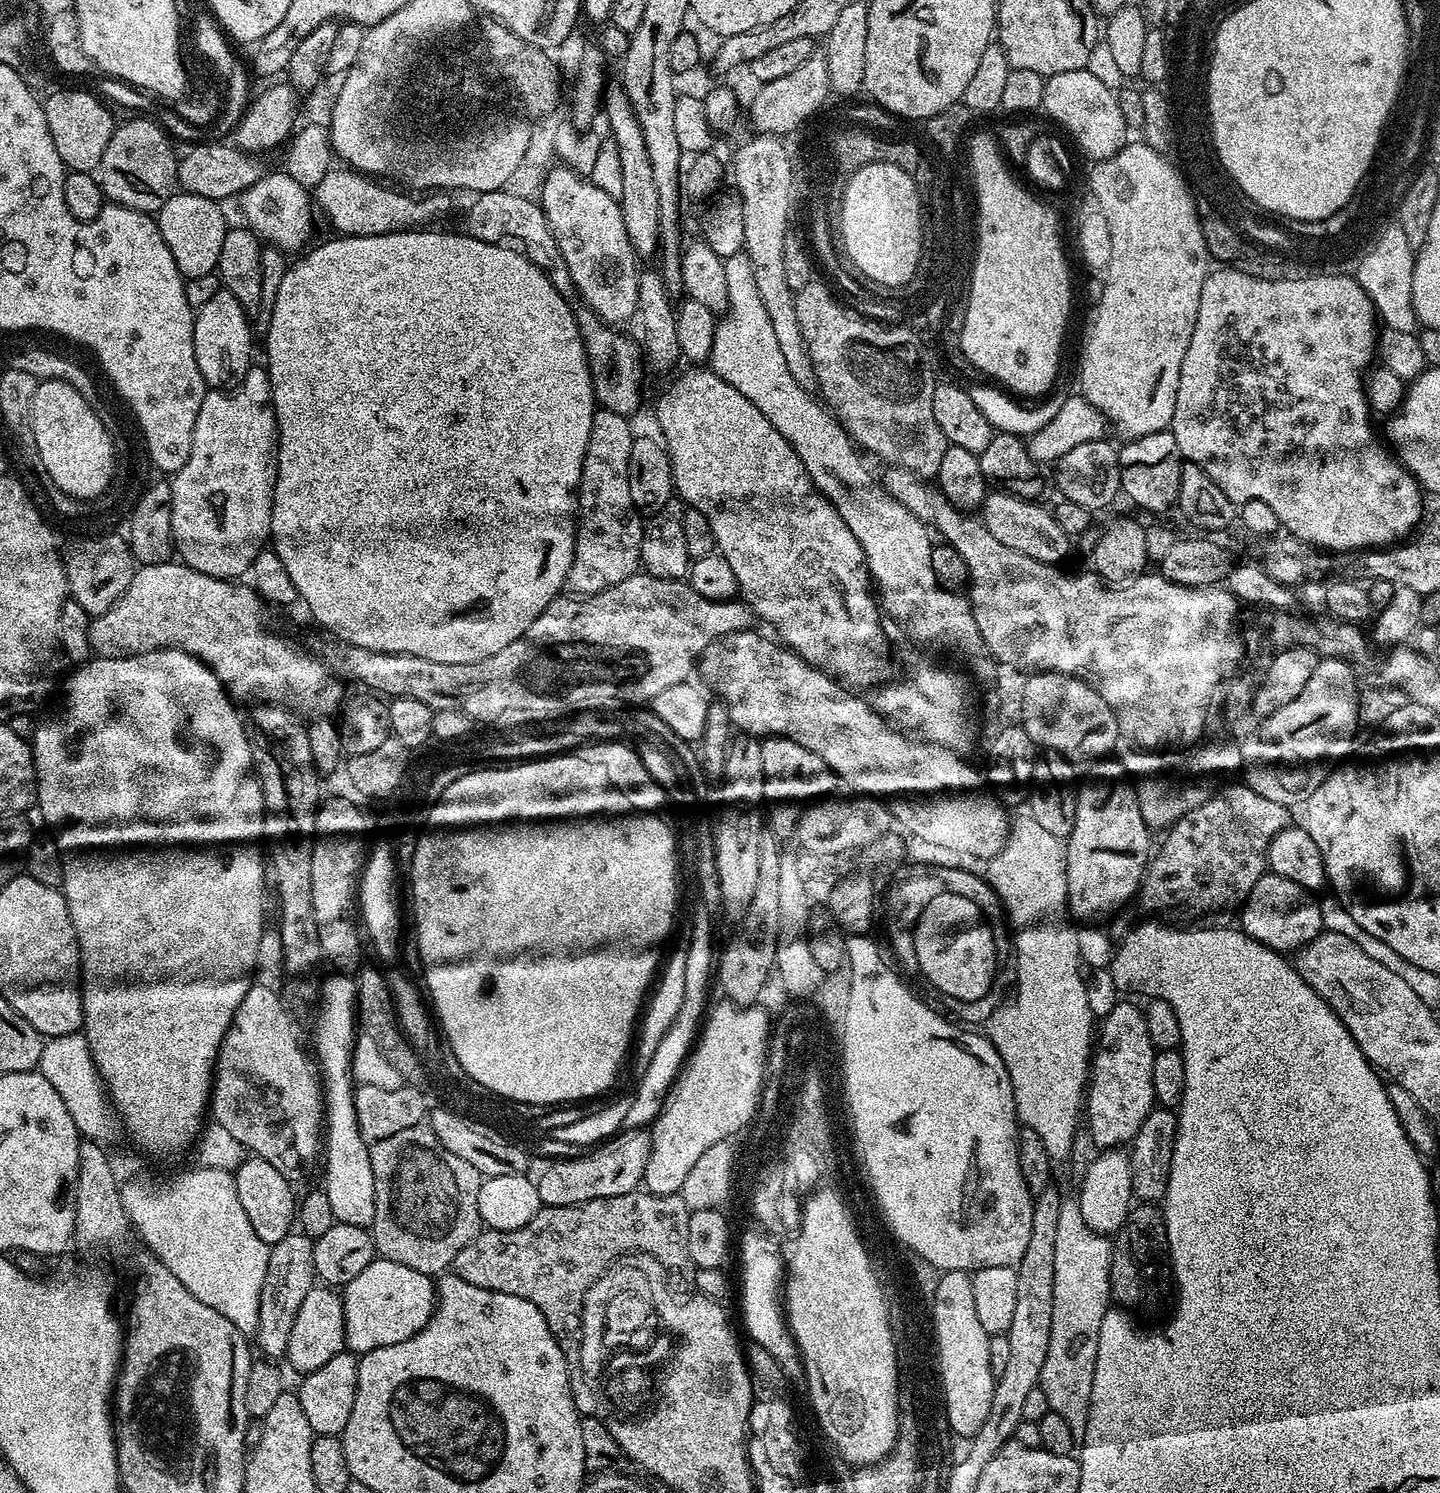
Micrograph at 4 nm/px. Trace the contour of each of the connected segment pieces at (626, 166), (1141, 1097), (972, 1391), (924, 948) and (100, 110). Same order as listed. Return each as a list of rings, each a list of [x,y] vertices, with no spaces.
[[[605,87],[602,95],[602,116],[608,119],[611,143],[618,150],[618,162],[622,170],[622,190],[619,194],[622,222],[626,222],[626,234],[632,243],[632,251],[644,258],[657,251],[659,241],[659,210],[657,187],[654,186],[653,167],[646,150],[646,138],[642,138],[642,126],[630,106],[630,98],[623,87]]]
[[[1116,1004],[1098,1024],[1098,1043],[1090,1060],[1090,1079],[1086,1084],[1086,1125],[1097,1149],[1116,1150],[1127,1145],[1138,1134],[1149,1114],[1154,1109],[1156,1095],[1152,1089],[1152,1070],[1157,1049],[1152,1047],[1150,1033],[1146,1030],[1146,1018],[1141,1005]]]
[[[940,1272],[938,1288],[934,1293],[932,1312],[934,1329],[934,1352],[938,1357],[938,1379],[942,1385],[943,1411],[948,1412],[948,1424],[963,1438],[971,1438],[986,1422],[986,1414],[990,1410],[990,1398],[996,1385],[990,1370],[990,1342],[986,1330],[982,1330],[982,1322],[978,1322],[978,1314],[974,1307],[974,1286],[971,1275],[967,1272]]]
[[[942,893],[930,901],[916,924],[914,946],[917,947],[919,975],[924,975],[941,997],[980,1002],[991,990],[998,963],[995,942],[991,927],[970,898]]]
[[[80,88],[49,91],[42,103],[46,126],[50,126],[50,138],[54,138],[54,146],[65,169],[93,173],[118,123],[117,117],[112,117],[113,109],[95,91],[83,92]]]

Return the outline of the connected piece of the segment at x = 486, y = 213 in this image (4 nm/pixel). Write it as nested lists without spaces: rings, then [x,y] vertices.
[[[501,190],[499,192],[481,192],[476,200],[468,208],[468,217],[464,224],[467,235],[478,238],[482,242],[497,244],[503,248],[509,248],[515,252],[521,252],[530,262],[543,270],[550,278],[554,287],[565,298],[573,295],[570,270],[558,250],[558,242],[554,242],[554,234],[550,234],[550,226],[546,222],[544,212],[535,199],[527,200],[516,192]]]

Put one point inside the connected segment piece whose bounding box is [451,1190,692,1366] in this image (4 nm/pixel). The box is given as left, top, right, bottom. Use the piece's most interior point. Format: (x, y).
(552, 1261)

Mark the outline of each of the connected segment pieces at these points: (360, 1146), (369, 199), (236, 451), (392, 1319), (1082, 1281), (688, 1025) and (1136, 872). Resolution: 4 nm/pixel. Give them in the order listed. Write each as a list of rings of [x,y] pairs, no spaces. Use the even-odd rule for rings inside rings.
[[[332,974],[318,988],[320,1013],[316,1016],[316,1056],[318,1076],[322,1081],[322,1116],[326,1121],[326,1135],[322,1140],[322,1164],[324,1160],[324,1184],[322,1190],[330,1198],[337,1224],[349,1224],[368,1228],[376,1214],[376,1195],[374,1194],[374,1170],[370,1170],[370,1154],[366,1142],[360,1137],[358,1114],[356,1113],[356,1093],[352,1079],[352,1048],[358,1035],[358,1009],[356,1007],[356,981],[348,974]]]
[[[347,166],[333,167],[314,187],[314,204],[324,211],[324,216],[337,228],[337,233],[346,236],[381,236],[387,232],[403,232],[428,226],[431,220],[448,212],[448,200],[443,191],[420,194],[415,200],[404,192],[383,188],[383,183],[373,177],[357,172]]]
[[[249,367],[248,373],[231,390],[205,391],[202,406],[198,406],[198,418],[194,422],[194,438],[190,442],[190,458],[186,458],[186,466],[182,466],[182,470],[174,473],[170,480],[172,489],[172,542],[175,555],[183,564],[219,580],[232,580],[243,577],[254,562],[256,555],[265,551],[272,535],[272,499],[276,485],[277,443],[276,411],[272,408],[272,387],[270,386],[267,367]]]
[[[377,1258],[370,1262],[370,1266],[366,1266],[366,1270],[362,1270],[362,1274],[358,1274],[358,1278],[350,1278],[350,1282],[343,1285],[342,1299],[344,1302],[344,1343],[347,1351],[353,1354],[363,1354],[370,1350],[378,1350],[382,1346],[394,1346],[398,1342],[406,1342],[406,1338],[414,1338],[414,1334],[421,1332],[426,1322],[432,1317],[433,1310],[436,1309],[436,1284],[433,1277],[422,1274],[418,1270],[410,1270],[410,1266],[402,1266],[402,1262],[390,1262]]]
[[[1065,1199],[1058,1214],[1058,1238],[1054,1241],[1054,1318],[1050,1326],[1050,1350],[1046,1350],[1038,1387],[1046,1394],[1051,1412],[1059,1414],[1070,1425],[1070,1434],[1074,1434],[1078,1446],[1084,1443],[1086,1434],[1090,1394],[1094,1386],[1094,1362],[1098,1354],[1098,1326],[1102,1326],[1102,1318],[1110,1307],[1108,1291],[1112,1284],[1108,1279],[1112,1276],[1112,1252],[1114,1256],[1109,1237],[1091,1232],[1086,1222],[1082,1222],[1079,1203],[1075,1199]]]
[[[697,903],[692,914],[692,930],[690,932],[690,942],[686,944],[686,971],[684,985],[684,1000],[678,1016],[656,1048],[656,1052],[645,1063],[646,1070],[638,1086],[638,1090],[633,1093],[632,1102],[628,1114],[626,1114],[624,1126],[630,1128],[645,1127],[652,1123],[663,1108],[663,1103],[667,1099],[677,1076],[680,1074],[687,1056],[694,1046],[700,1020],[698,1012],[704,1004],[706,988],[710,978],[710,970],[714,968],[714,952],[712,956],[712,914],[703,903]]]
[[[1104,758],[1091,765],[1096,777],[1079,785],[1076,793],[1076,813],[1074,830],[1067,838],[1066,847],[1066,890],[1068,891],[1068,910],[1080,920],[1096,920],[1099,916],[1111,917],[1117,910],[1125,907],[1127,900],[1137,895],[1140,881],[1150,859],[1153,847],[1148,823],[1142,818],[1140,797],[1137,789],[1127,784],[1123,763],[1119,759]]]

